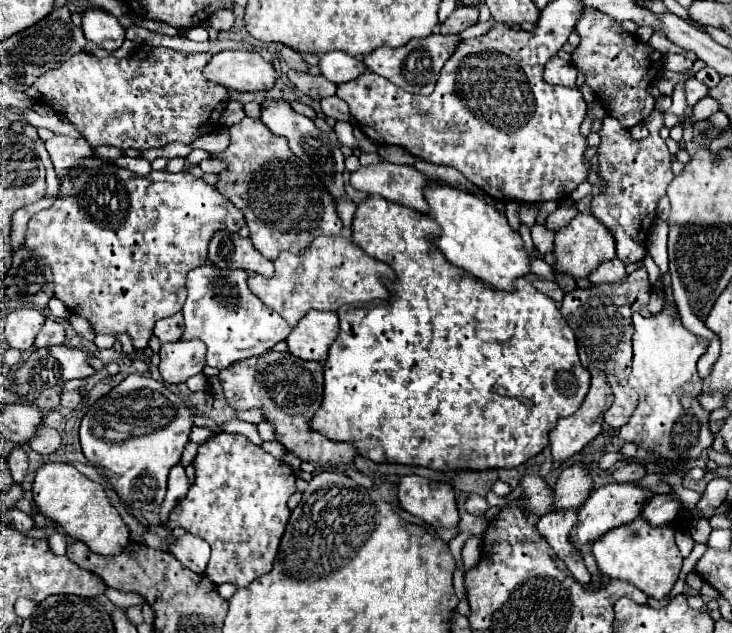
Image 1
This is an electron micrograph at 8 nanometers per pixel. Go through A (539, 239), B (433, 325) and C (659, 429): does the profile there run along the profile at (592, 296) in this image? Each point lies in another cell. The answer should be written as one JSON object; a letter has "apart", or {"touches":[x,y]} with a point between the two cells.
{"A":"apart","B":{"touches":[575,339]},"C":{"touches":[630,366]}}

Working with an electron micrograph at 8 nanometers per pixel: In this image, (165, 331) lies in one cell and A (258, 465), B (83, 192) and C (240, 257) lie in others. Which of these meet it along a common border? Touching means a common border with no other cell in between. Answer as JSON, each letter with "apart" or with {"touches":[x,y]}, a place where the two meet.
{"A":"apart","B":{"touches":[163,318]},"C":"apart"}

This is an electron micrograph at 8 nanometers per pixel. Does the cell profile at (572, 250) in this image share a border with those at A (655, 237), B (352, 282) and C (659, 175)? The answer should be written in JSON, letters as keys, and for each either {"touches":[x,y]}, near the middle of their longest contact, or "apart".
{"A":"apart","B":"apart","C":{"touches":[609,231]}}

